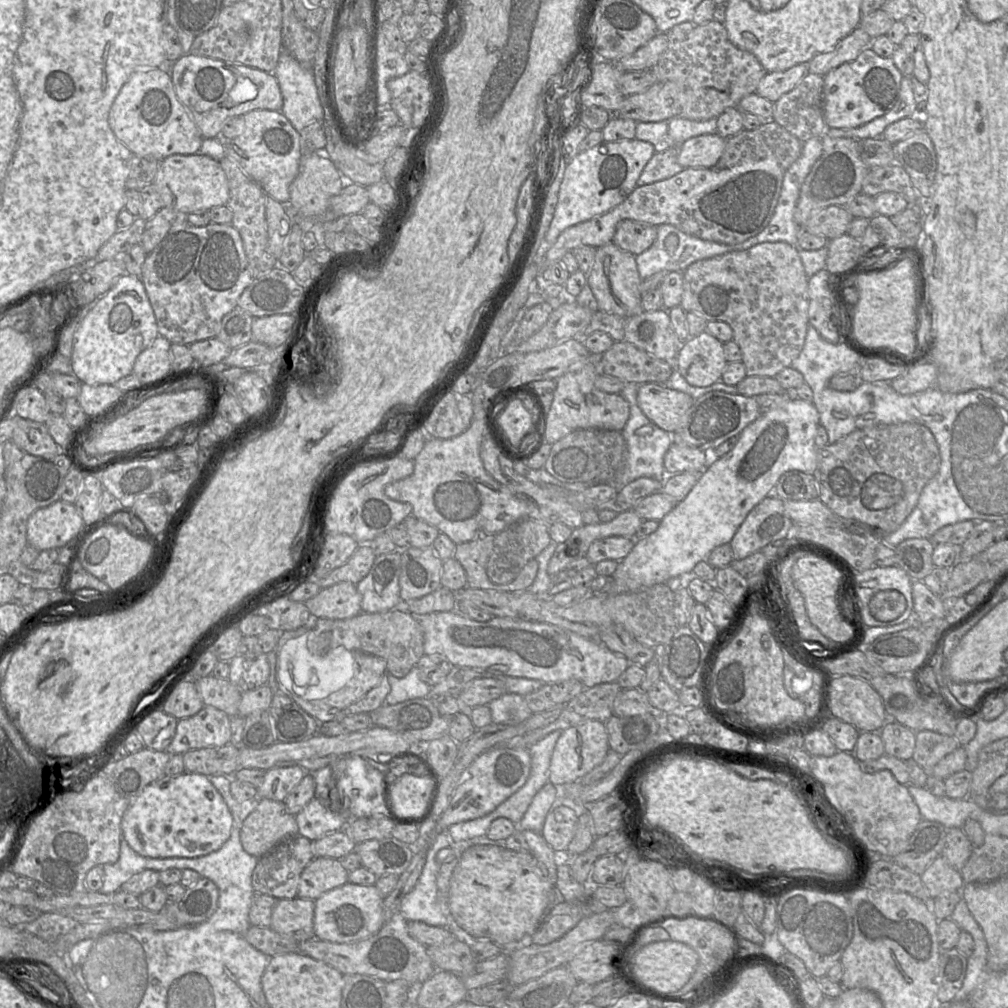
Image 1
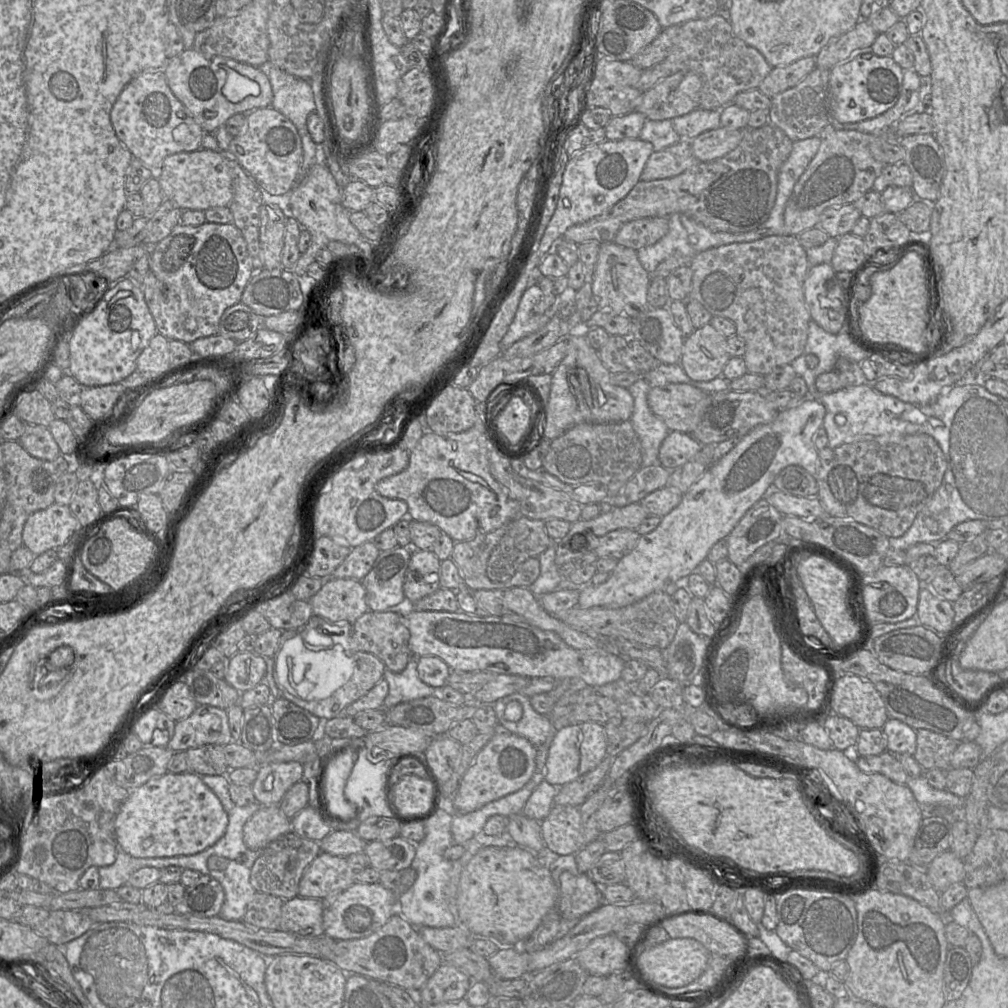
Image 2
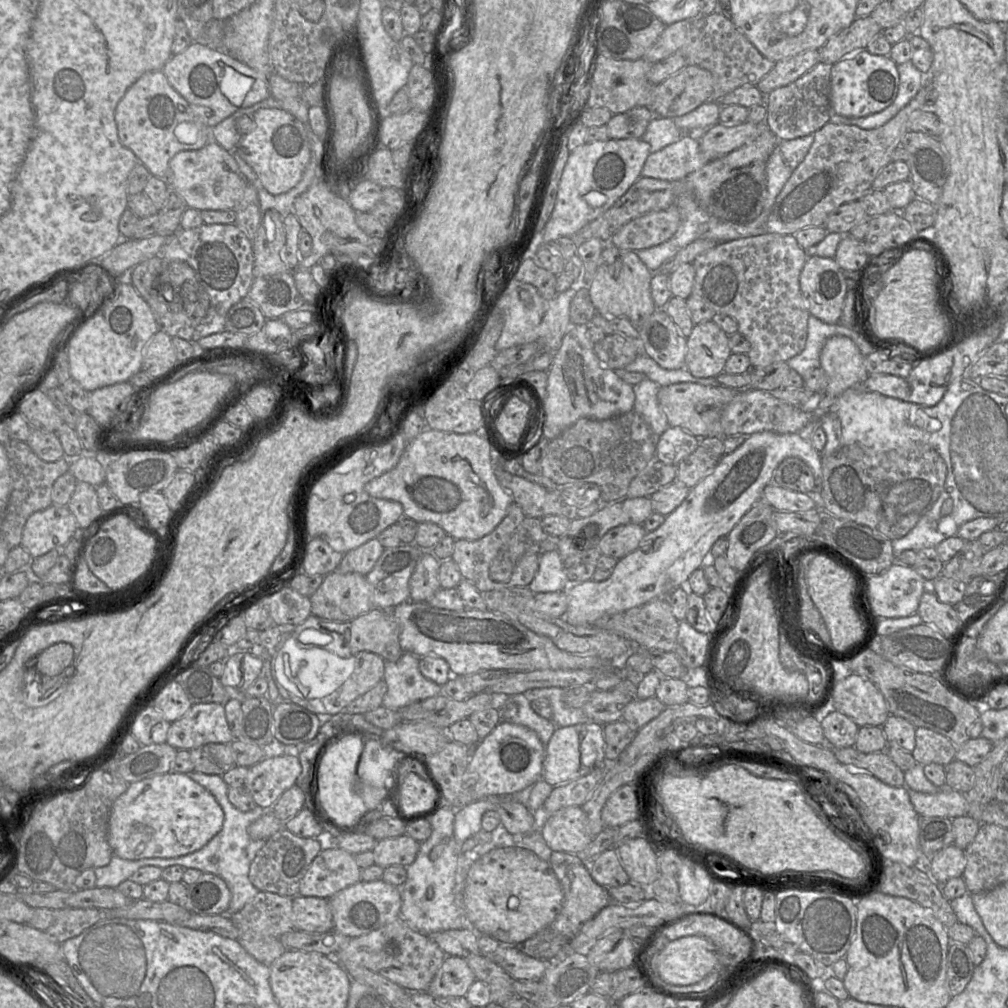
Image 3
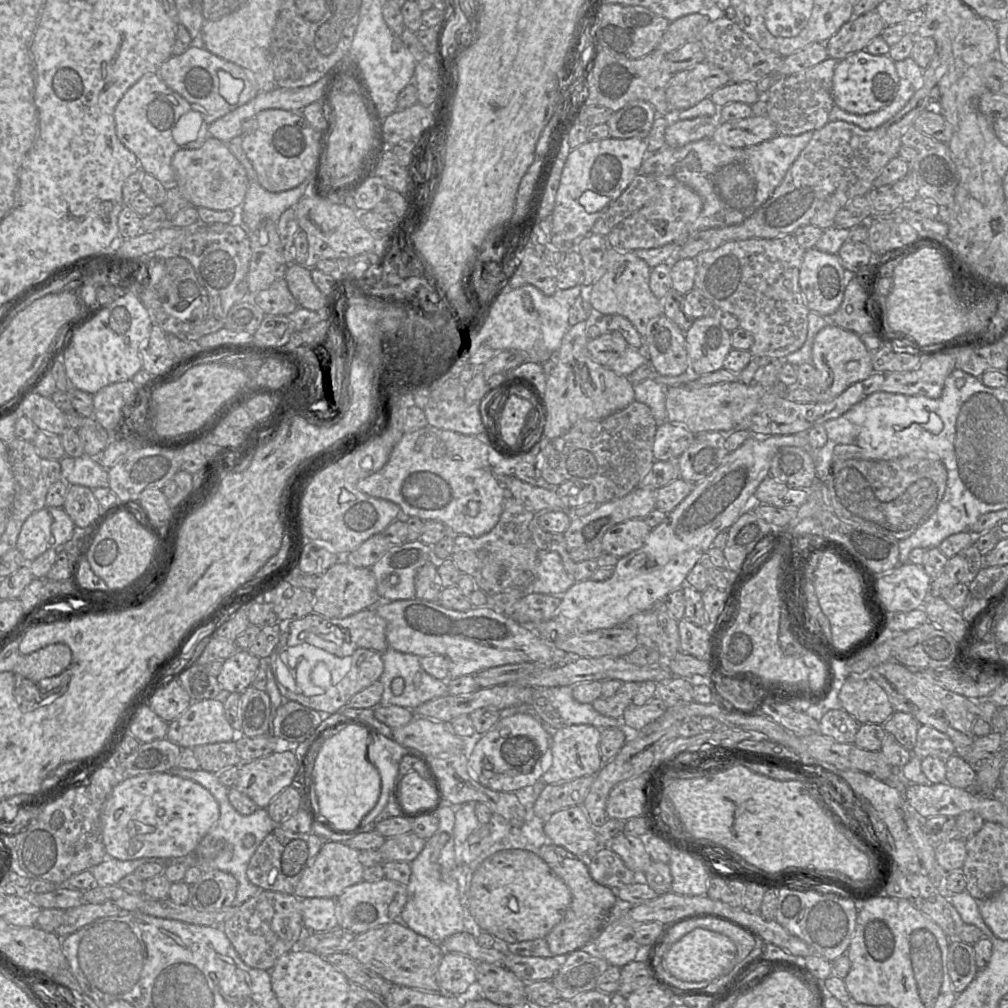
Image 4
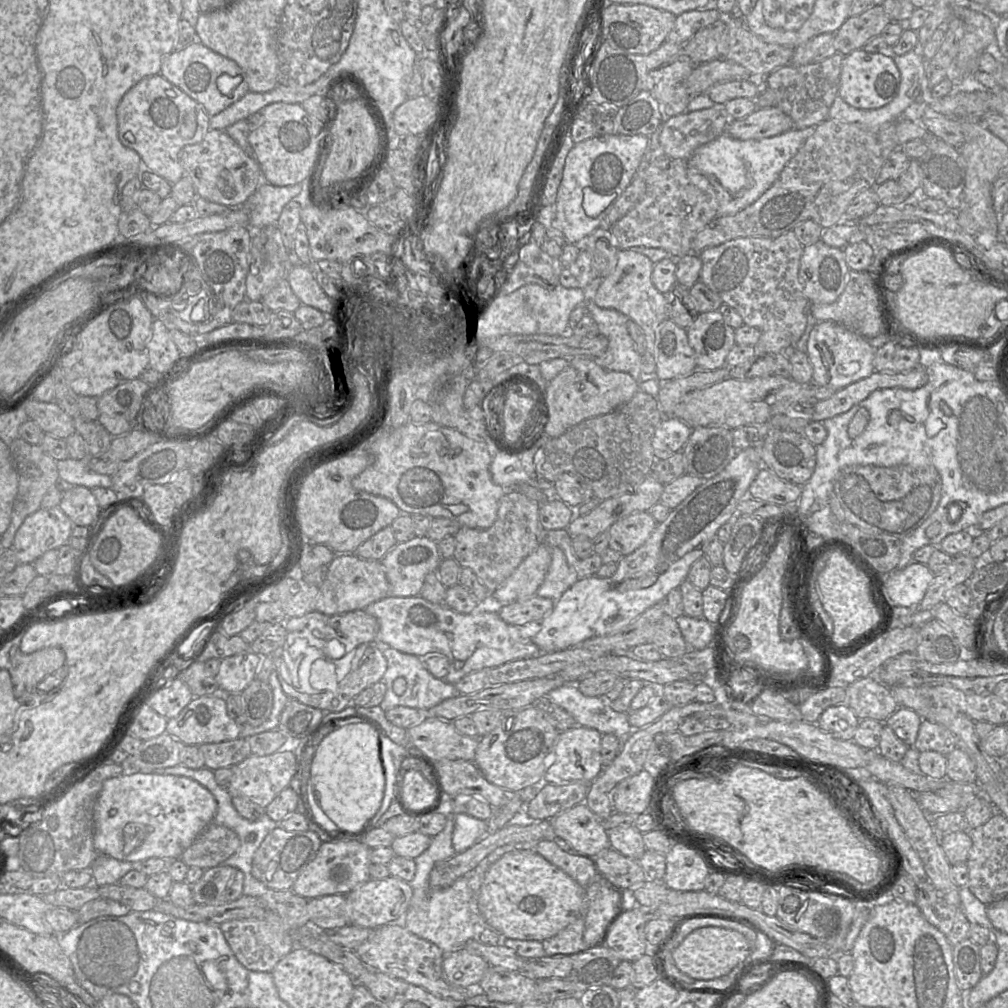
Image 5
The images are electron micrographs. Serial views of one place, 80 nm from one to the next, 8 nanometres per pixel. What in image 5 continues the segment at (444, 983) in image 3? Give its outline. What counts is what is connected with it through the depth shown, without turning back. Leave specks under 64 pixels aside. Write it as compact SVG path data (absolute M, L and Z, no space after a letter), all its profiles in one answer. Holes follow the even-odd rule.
M465 947L444 955L442 969L447 982L454 986L479 985L490 965Z

